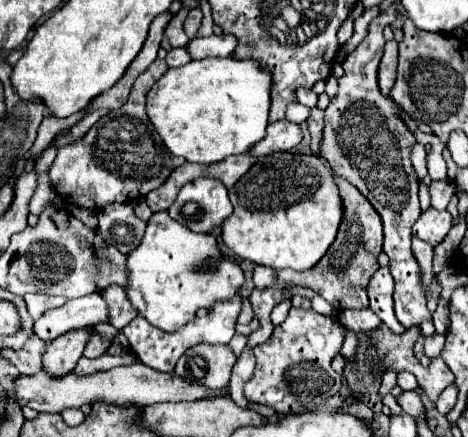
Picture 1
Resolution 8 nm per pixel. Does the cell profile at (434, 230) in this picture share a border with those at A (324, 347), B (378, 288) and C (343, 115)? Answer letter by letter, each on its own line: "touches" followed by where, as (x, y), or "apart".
A: apart
B: apart
C: touches (414, 223)

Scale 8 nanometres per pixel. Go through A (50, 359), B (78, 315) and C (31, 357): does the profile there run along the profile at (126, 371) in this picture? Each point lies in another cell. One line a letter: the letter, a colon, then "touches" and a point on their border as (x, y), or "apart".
A: touches (56, 377)
B: apart
C: touches (31, 374)

